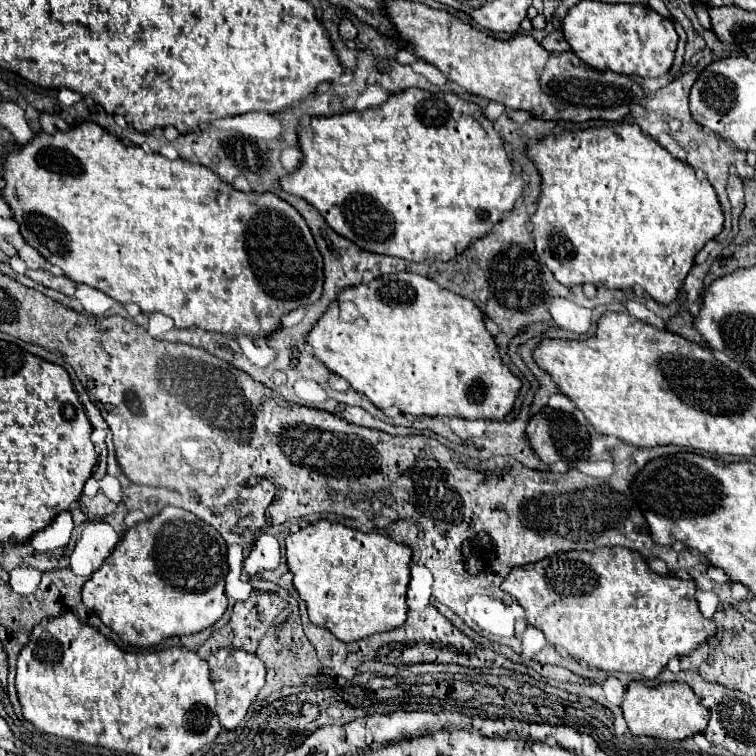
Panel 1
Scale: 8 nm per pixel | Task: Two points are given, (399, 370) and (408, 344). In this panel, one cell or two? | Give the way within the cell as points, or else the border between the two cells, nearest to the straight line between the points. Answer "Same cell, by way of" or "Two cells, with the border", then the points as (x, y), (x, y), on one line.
Same cell, by way of (405, 355)

